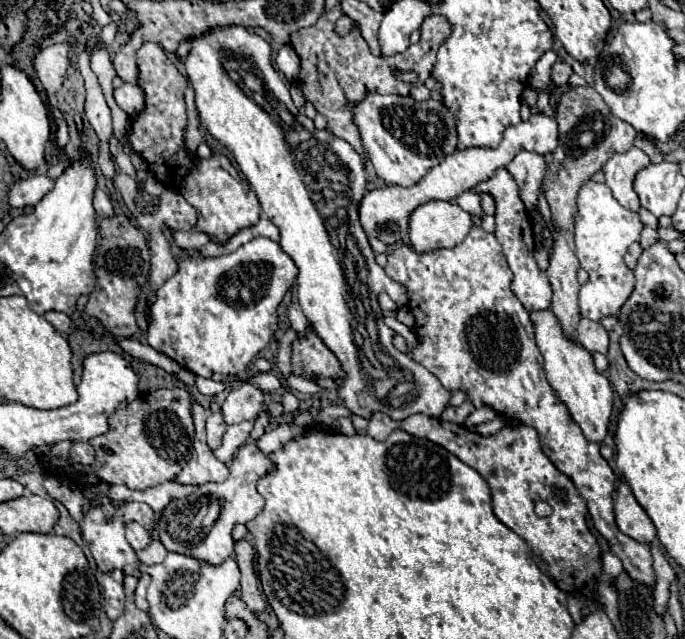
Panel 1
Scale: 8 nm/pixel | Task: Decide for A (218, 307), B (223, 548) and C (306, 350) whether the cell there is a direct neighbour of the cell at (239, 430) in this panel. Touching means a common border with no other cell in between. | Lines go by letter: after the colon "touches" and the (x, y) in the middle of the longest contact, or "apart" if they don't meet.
A: apart
B: touches (237, 451)
C: apart

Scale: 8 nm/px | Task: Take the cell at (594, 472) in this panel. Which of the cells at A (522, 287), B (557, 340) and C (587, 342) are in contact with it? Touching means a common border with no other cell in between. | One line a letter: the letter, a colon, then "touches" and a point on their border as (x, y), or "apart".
A: touches (511, 272)
B: touches (553, 389)
C: apart

